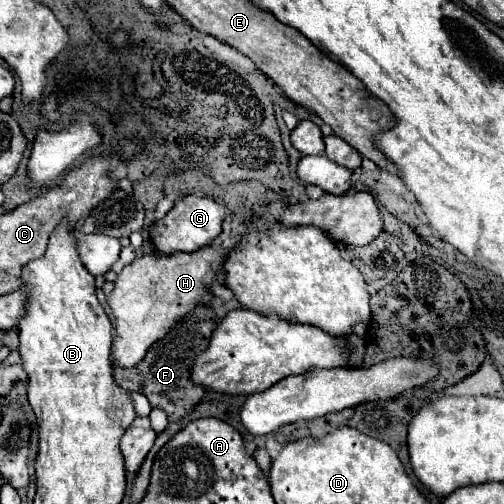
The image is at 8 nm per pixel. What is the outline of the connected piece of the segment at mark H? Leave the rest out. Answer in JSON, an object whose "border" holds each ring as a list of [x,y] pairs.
{"border":[[[218,246],[218,248],[200,248],[196,252],[176,252],[172,256],[140,256],[136,258],[132,264],[128,264],[116,278],[116,286],[114,292],[108,296],[108,304],[116,316],[116,340],[112,344],[112,356],[114,362],[120,364],[122,368],[132,368],[136,366],[146,350],[150,348],[152,342],[164,338],[168,334],[168,330],[172,328],[172,324],[176,324],[176,320],[184,318],[188,312],[192,312],[192,308],[198,302],[204,302],[206,298],[210,298],[210,286],[214,280],[220,280],[216,276],[216,272],[212,270],[214,264],[222,264],[226,258],[228,250]]]}

